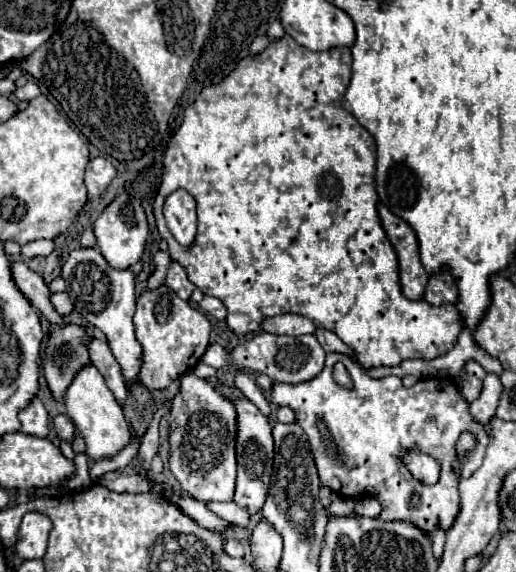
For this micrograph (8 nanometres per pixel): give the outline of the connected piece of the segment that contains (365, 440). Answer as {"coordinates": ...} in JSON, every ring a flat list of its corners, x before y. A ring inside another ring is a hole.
{"coordinates":[[330,353,326,355,326,365,318,377,312,381,300,383,300,385,280,385,274,383,272,387,272,403,276,405,288,405,296,413,296,423,306,431,308,443,320,473,322,485,330,487,334,493,344,497,360,497,370,495,380,505,382,511,376,517,378,521,406,521,418,527,422,533,432,537,436,529,448,531,454,525,454,519,460,511,460,497,458,497,458,477,452,473,452,461,454,461,454,445,458,441,458,435,462,431,472,431,478,437,478,447,468,453,468,465,462,469,462,477,470,477,484,459,484,451,488,445,488,433,484,431,484,425,474,421,468,401,462,397,458,381,456,379,420,379,414,387,406,389,402,385,400,377,382,377,372,379,366,375,366,371,358,365,356,359,344,353],[336,361,342,361,354,381,354,389,342,389,336,385,332,377,332,367],[408,451,414,453,426,453,432,455,440,463,440,477,434,485,426,485,418,479,414,479,404,463,404,455]]}

